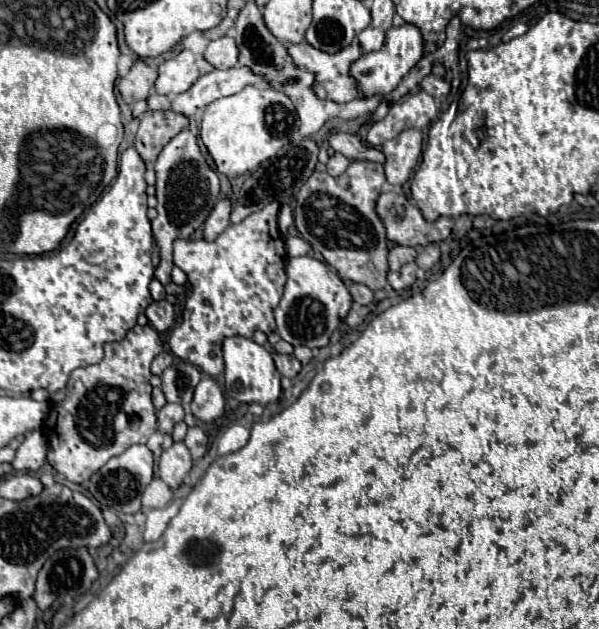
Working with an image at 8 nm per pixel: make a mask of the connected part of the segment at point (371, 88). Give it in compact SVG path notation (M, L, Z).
M405 23L401 27L391 27L385 33L385 43L379 51L363 53L355 63L351 63L349 75L355 79L357 91L363 95L363 99L369 99L373 95L387 95L417 65L421 57L423 57L423 37L415 25Z

